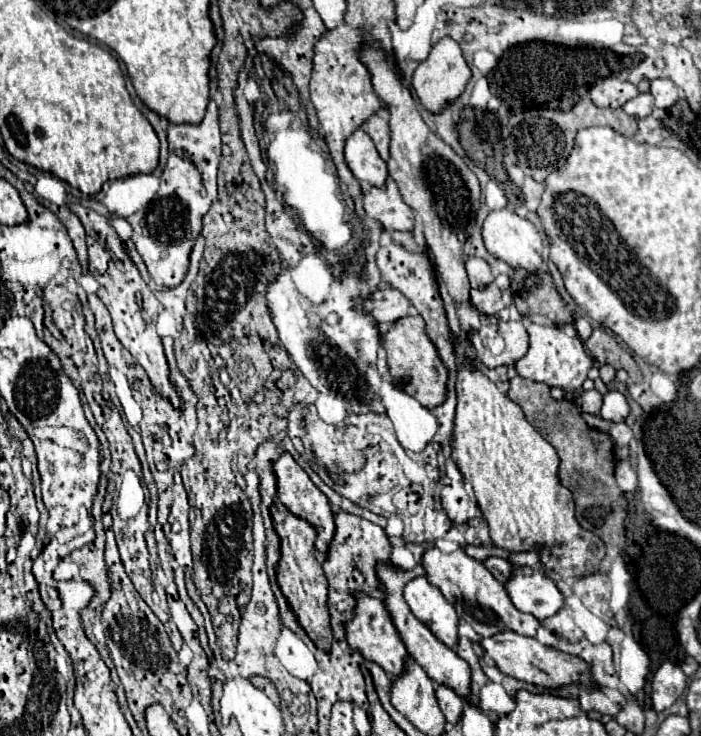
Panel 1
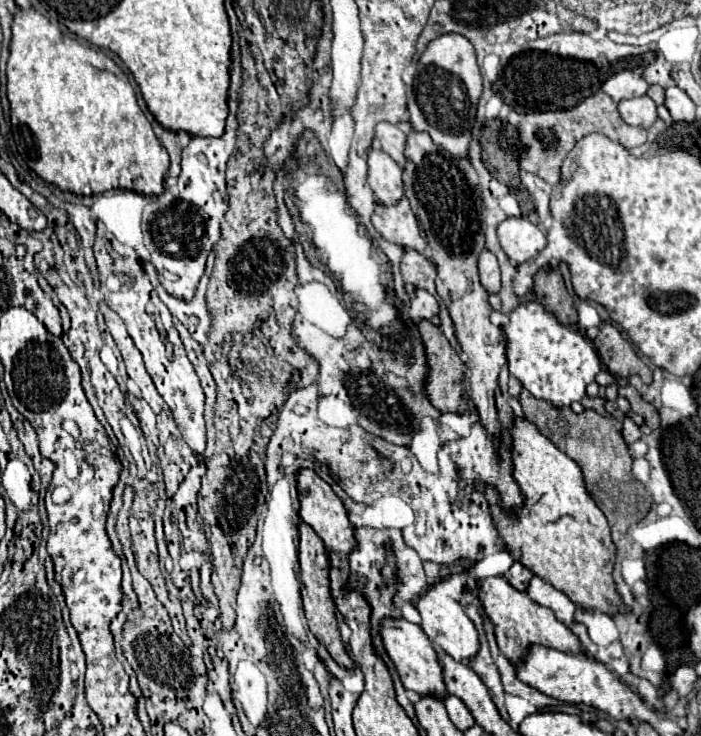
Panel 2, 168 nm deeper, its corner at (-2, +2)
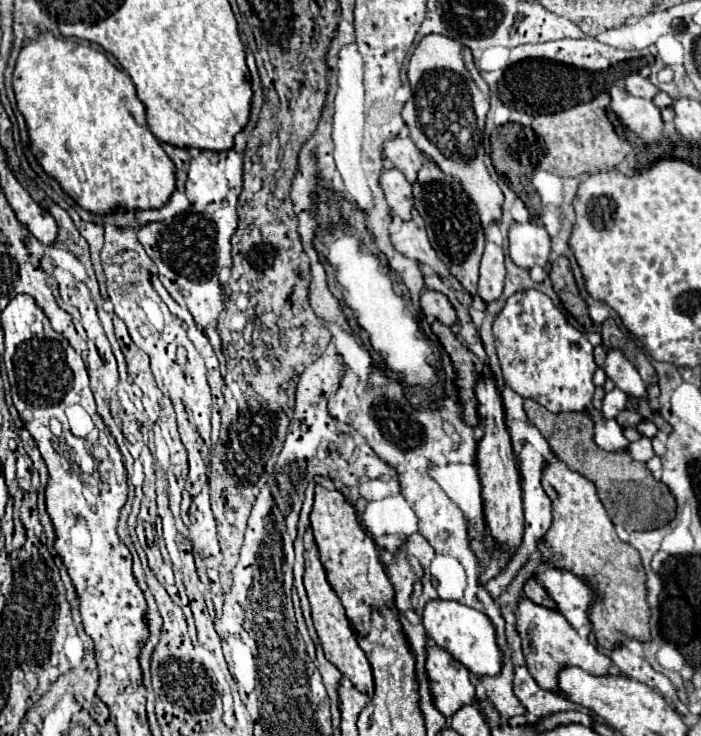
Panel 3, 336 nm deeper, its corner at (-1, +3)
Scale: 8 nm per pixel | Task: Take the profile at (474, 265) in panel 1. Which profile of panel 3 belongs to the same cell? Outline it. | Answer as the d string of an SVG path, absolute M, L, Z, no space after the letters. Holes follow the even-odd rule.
M487 242L483 258L481 258L481 270L479 270L479 296L485 302L493 302L503 292L503 278L505 278L505 264L503 264L503 250L501 246Z

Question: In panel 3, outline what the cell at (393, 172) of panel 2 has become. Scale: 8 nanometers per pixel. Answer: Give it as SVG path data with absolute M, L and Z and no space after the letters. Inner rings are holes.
M387 168L381 170L379 176L385 200L391 208L391 214L395 214L401 220L409 220L411 218L411 208L413 208L413 196L411 196L411 184L407 182L407 178L395 170L395 168Z

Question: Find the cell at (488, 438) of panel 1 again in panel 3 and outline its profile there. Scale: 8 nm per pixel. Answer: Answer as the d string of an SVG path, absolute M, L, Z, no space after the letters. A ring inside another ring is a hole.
M557 460L553 464L545 464L541 486L551 498L553 522L547 534L537 542L537 550L549 566L573 572L595 590L597 600L589 608L589 620L597 642L603 648L613 648L613 644L617 644L623 636L649 640L649 606L645 600L645 582L639 554L625 542L621 548L621 540L595 492L593 482L571 470L565 462Z

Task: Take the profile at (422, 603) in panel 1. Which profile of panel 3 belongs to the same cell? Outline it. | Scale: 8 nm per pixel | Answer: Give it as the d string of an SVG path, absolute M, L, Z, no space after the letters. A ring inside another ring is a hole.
M431 600L423 612L423 626L427 634L441 644L455 660L459 660L467 670L477 676L495 676L501 670L501 650L495 642L495 628L491 620L469 606L463 606L455 600Z

